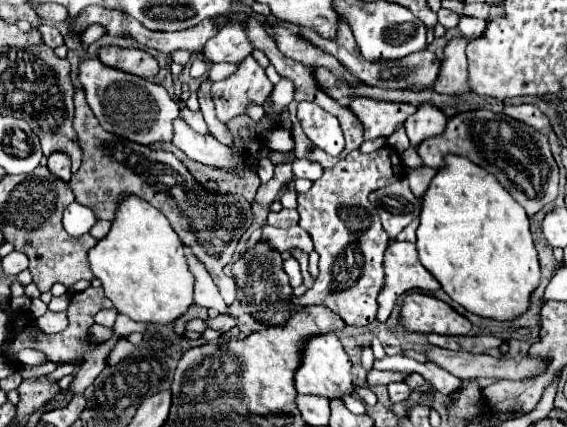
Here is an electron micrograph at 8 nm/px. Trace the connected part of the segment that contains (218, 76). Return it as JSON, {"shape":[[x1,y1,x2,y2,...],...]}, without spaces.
{"shape":[[215,63,209,69,209,79,211,81,221,81,227,75,233,75,235,71,237,71,237,65,231,65,231,63]]}

